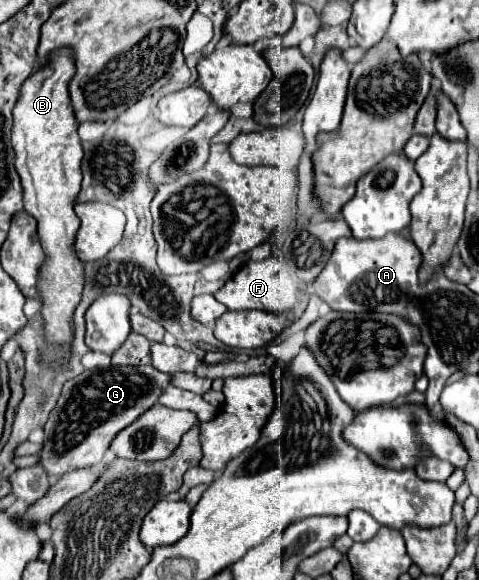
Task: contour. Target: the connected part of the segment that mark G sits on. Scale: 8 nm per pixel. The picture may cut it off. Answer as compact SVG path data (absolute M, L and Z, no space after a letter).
M153 366L93 368L65 382L45 424L45 442L39 452L39 464L45 468L49 478L59 478L71 470L99 464L115 434L151 408L167 384L169 376Z

